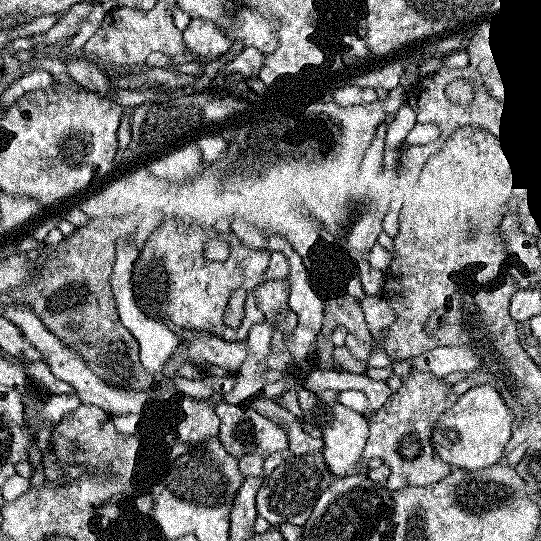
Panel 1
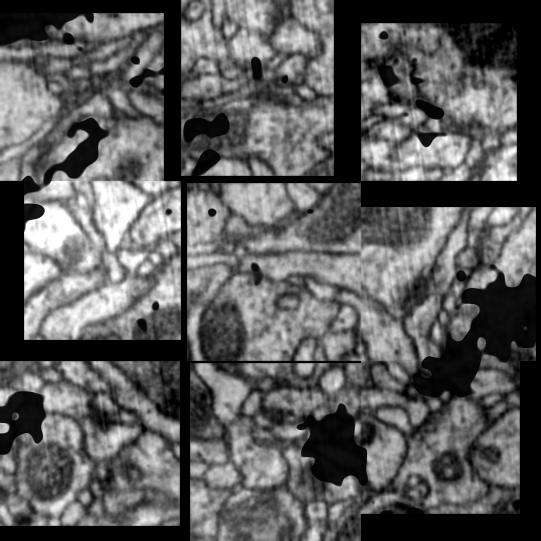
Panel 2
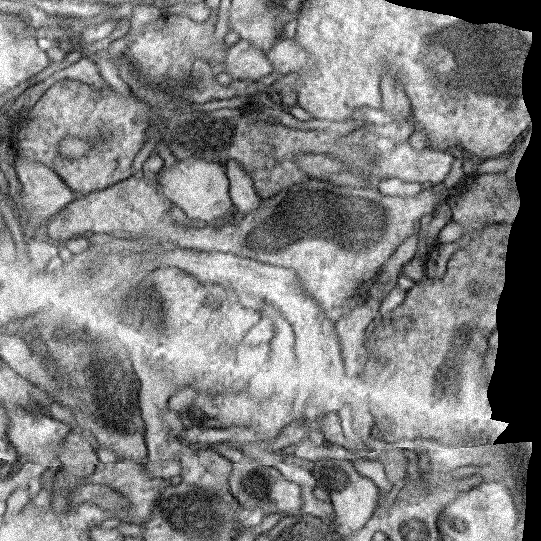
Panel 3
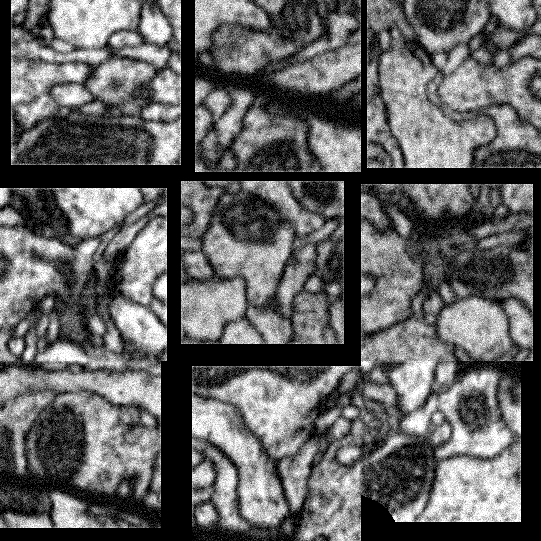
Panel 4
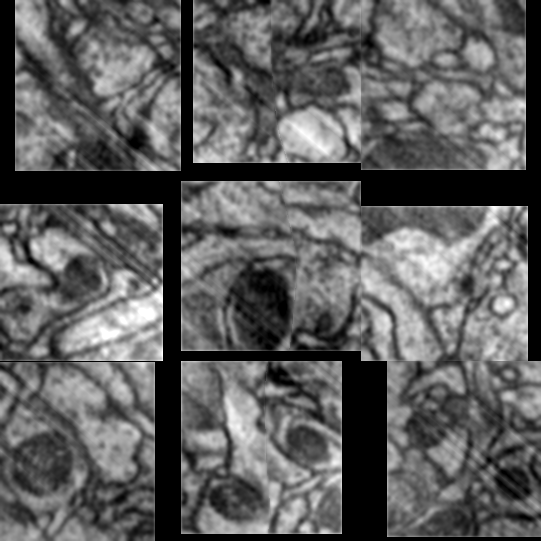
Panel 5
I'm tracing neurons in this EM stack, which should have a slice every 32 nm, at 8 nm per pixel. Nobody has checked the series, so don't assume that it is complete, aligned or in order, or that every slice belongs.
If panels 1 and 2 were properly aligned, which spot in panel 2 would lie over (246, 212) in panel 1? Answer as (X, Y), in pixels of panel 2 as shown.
(318, 268)

